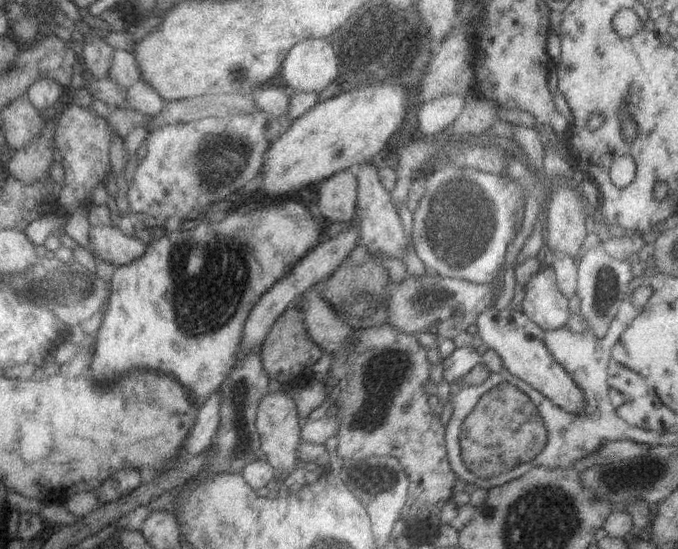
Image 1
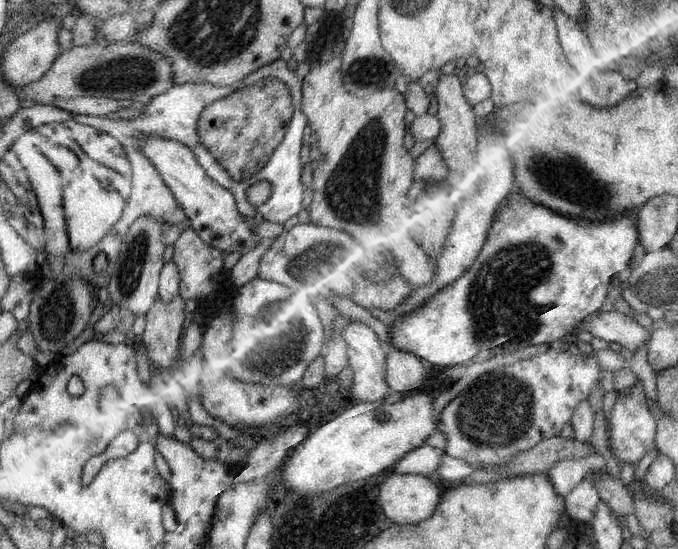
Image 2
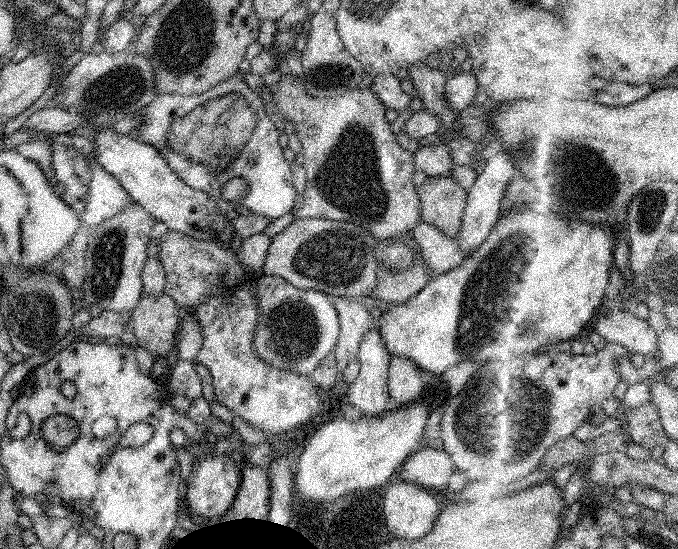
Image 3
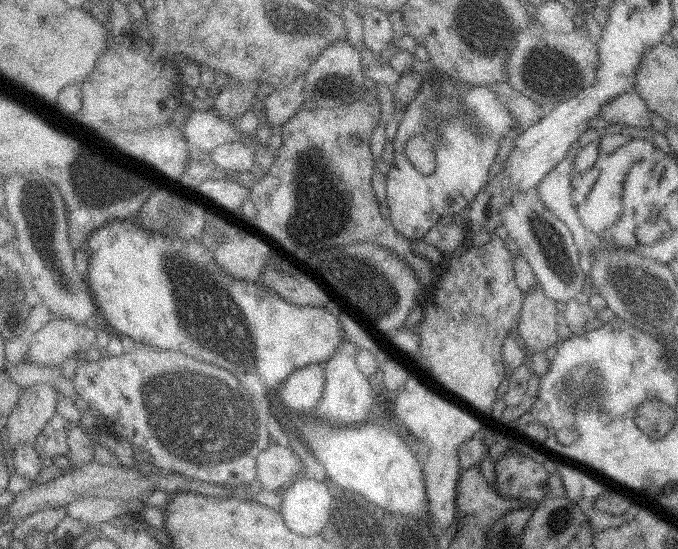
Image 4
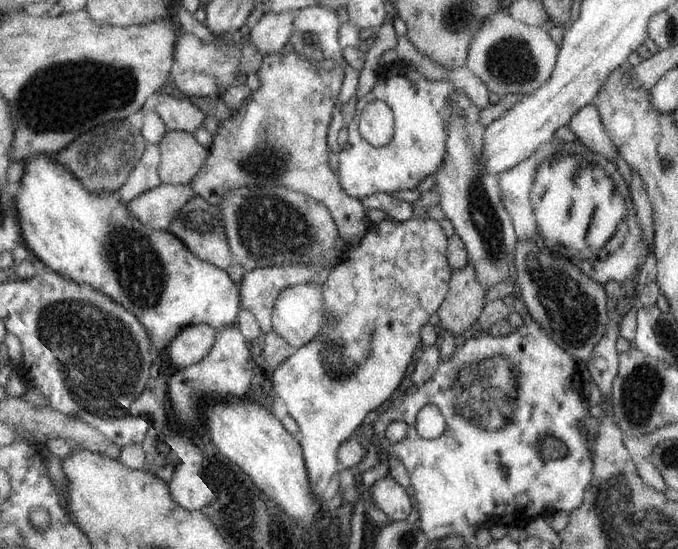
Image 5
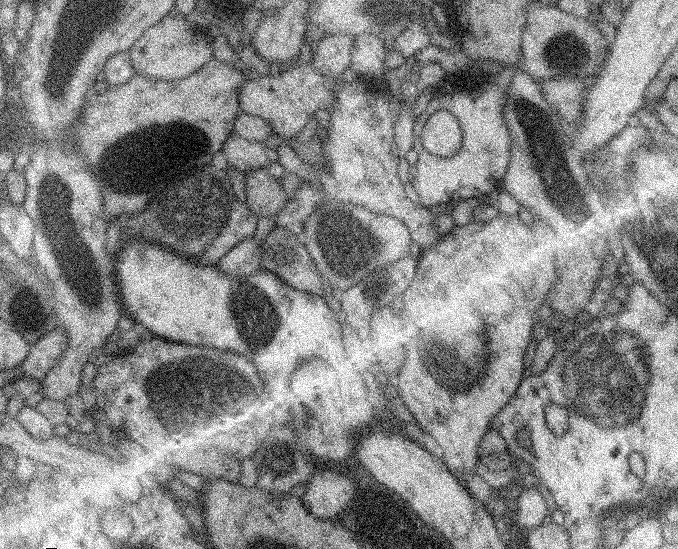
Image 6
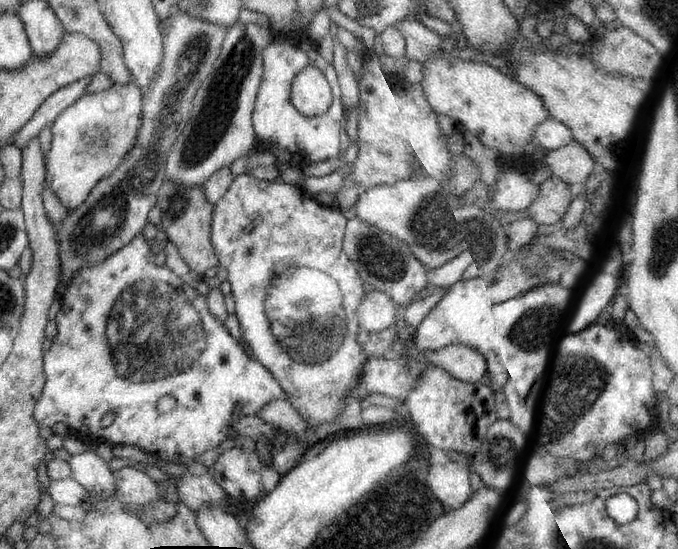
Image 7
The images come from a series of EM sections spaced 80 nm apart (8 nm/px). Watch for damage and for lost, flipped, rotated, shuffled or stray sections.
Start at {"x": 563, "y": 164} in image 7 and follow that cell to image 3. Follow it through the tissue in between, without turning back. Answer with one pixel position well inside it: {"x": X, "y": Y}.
{"x": 434, "y": 159}

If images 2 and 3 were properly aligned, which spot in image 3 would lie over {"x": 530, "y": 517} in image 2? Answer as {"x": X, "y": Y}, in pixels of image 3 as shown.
{"x": 540, "y": 522}

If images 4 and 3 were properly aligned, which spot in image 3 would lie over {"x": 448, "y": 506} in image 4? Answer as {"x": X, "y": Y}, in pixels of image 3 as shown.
{"x": 268, "y": 507}

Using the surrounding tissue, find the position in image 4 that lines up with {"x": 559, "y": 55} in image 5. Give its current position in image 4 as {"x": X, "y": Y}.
{"x": 593, "y": 55}

